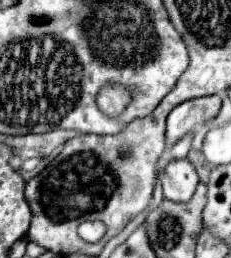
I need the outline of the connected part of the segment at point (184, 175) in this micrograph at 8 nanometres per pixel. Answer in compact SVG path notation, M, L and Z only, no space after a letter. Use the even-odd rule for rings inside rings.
M183 158L183 160L169 160L165 170L159 174L163 196L173 202L187 202L191 200L195 186L199 184L199 176L195 172L195 166Z

